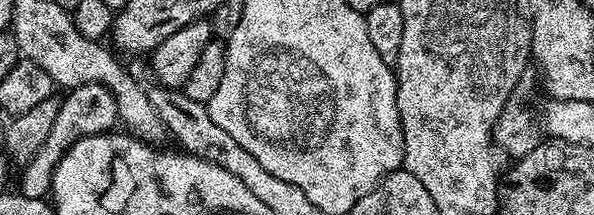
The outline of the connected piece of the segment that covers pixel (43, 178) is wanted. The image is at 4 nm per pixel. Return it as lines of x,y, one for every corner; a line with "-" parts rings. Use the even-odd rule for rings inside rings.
83,84
71,89
68,97
60,100
58,118
54,118
54,126
50,126
50,134
46,134
46,142
34,154
34,158
28,164
23,165
24,177
20,180
19,191
30,198
45,199
51,193
54,170
58,162
78,142
87,136
97,136
103,132
111,132
117,127
116,103
114,94
106,90
101,84

